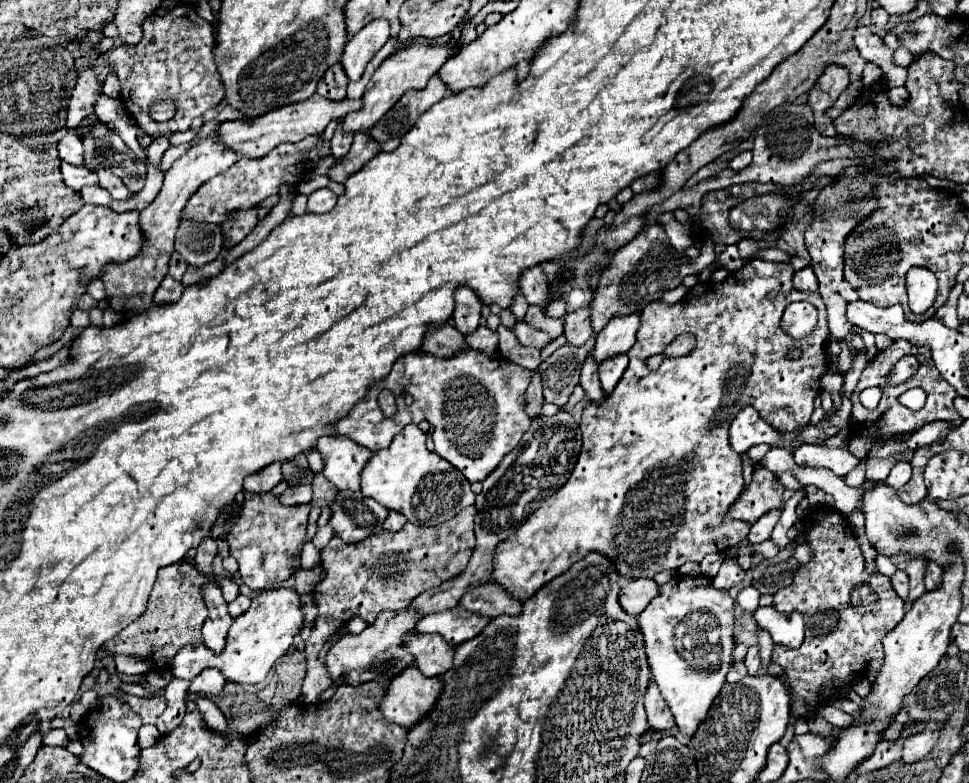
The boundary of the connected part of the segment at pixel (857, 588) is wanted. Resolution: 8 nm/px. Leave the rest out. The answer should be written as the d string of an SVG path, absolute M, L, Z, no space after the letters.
M819 506L805 520L803 530L811 548L811 560L799 564L789 586L773 596L773 608L779 612L801 612L805 618L805 642L799 648L775 644L771 660L783 666L791 682L791 710L795 718L811 718L817 714L819 700L829 702L841 696L845 684L853 684L865 676L871 660L883 658L883 636L887 636L905 616L905 602L895 594L891 582L883 574L869 574L859 542L845 522L843 514L833 508Z

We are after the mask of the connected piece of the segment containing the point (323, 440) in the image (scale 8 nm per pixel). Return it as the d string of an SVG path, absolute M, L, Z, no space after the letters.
M321 436L317 450L325 462L323 476L331 484L339 490L359 490L359 474L373 456L371 450L361 448L345 436Z

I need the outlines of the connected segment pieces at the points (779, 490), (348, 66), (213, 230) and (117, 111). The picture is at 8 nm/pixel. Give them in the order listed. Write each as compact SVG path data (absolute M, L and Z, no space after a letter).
M755 466L753 470L753 482L743 490L739 500L735 502L733 510L729 512L731 518L745 520L749 524L757 522L763 514L767 514L773 508L779 508L781 496L783 496L783 484L777 480L775 474L769 470Z
M373 20L369 26L361 28L345 46L341 56L341 66L351 80L351 76L361 76L369 60L383 48L389 40L389 22Z
M181 220L175 238L175 250L185 258L187 264L203 266L217 258L223 242L225 234L221 234L221 226Z
M97 94L97 102L95 102L95 114L101 122L105 122L107 126L111 126L113 130L117 130L123 138L123 142L133 150L133 154L147 164L147 158L145 158L145 150L143 146L137 142L137 126L131 118L131 114L125 110L125 106L115 100L115 98L109 98L105 94Z

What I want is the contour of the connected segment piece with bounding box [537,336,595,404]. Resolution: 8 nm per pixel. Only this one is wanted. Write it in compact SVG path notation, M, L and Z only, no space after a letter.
M591 336L579 348L571 344L563 344L539 364L537 372L541 374L543 396L547 402L553 402L553 404L567 402L567 394L571 394L573 388L579 384L581 366L589 356L593 344L595 344L595 336Z

